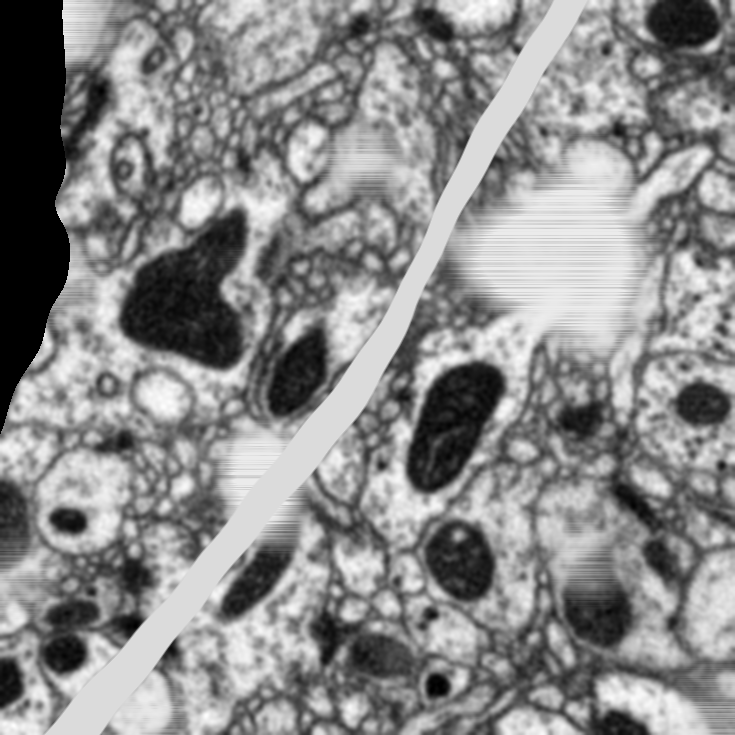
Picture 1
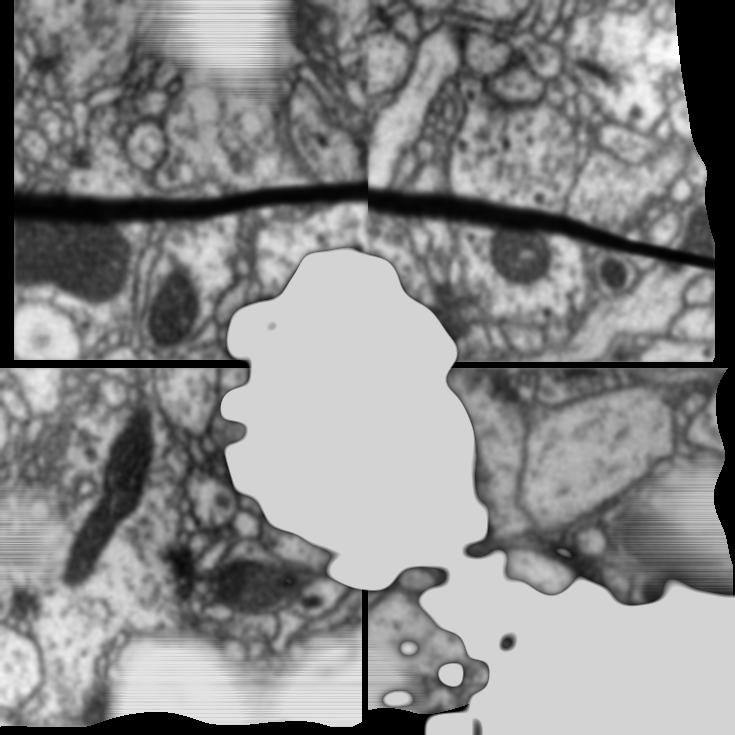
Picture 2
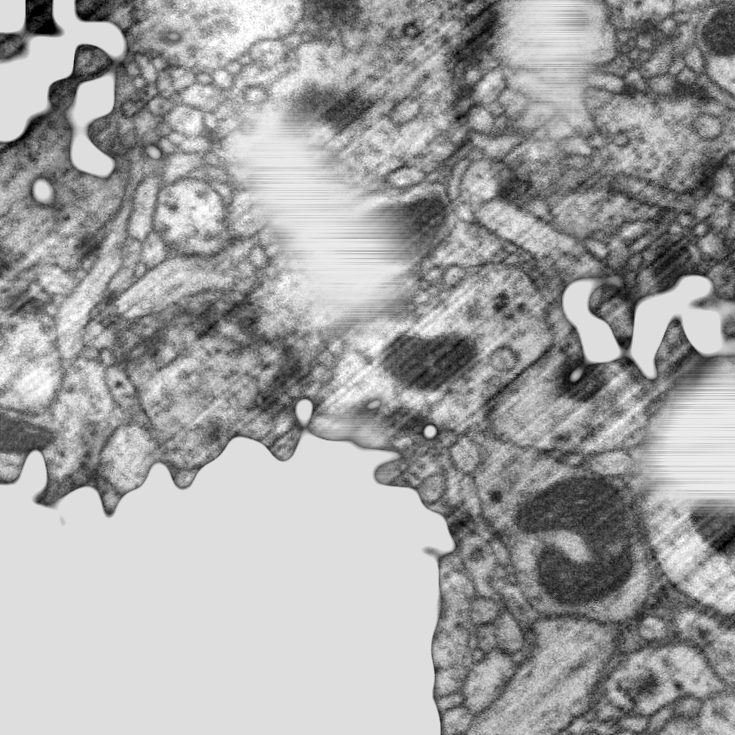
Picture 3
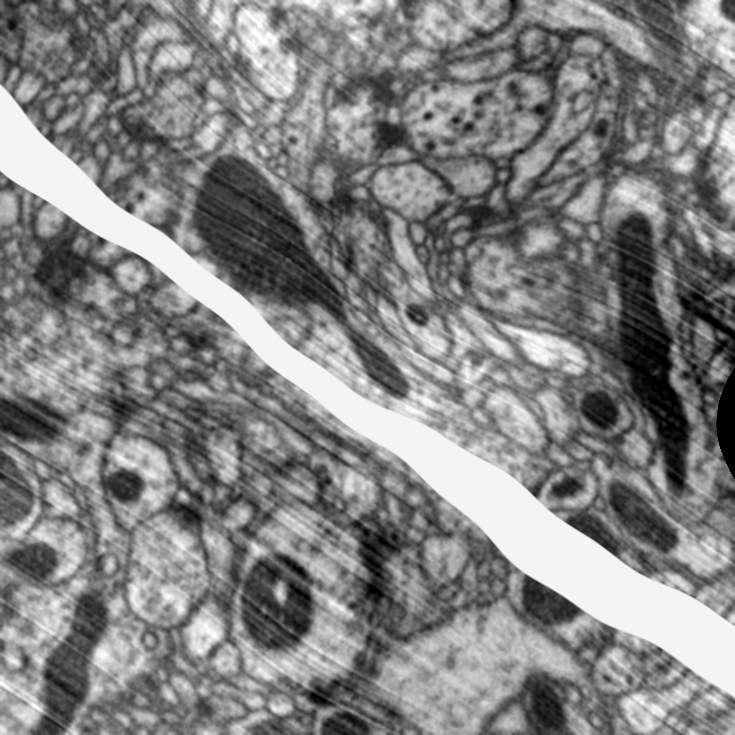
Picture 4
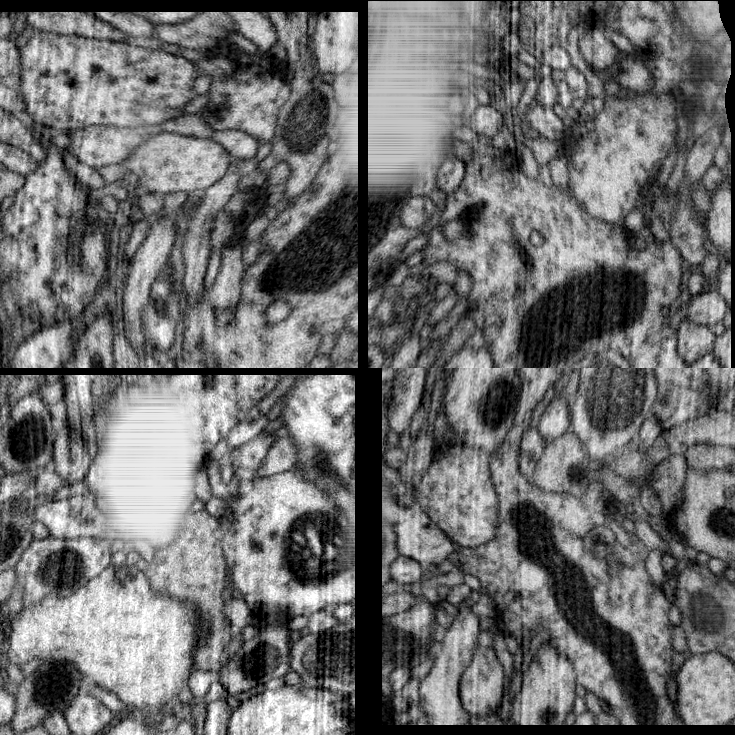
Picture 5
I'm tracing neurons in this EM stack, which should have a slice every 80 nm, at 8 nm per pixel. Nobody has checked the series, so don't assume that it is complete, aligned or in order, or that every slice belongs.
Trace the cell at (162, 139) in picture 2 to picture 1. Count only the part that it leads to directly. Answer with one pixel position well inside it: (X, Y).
(308, 150)

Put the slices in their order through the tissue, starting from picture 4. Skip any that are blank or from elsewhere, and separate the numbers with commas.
4, 5, 2, 1, 3

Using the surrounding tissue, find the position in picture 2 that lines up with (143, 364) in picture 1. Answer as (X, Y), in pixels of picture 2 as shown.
(24, 303)

